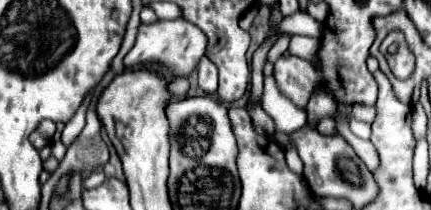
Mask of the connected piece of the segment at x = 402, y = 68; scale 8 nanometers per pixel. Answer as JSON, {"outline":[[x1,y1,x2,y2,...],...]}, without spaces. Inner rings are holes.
{"outline":[[399,31,389,33,385,37,383,45,381,45,381,53,385,55,385,59,387,59,387,63,389,63,389,67,391,67,391,71,393,71,395,77,405,79,405,77,411,75,413,65,415,65,415,59,413,59,413,53,407,49,407,43,405,43,403,33,399,33],[393,43,397,45,397,51,391,55,389,53,389,45,393,45]]}

